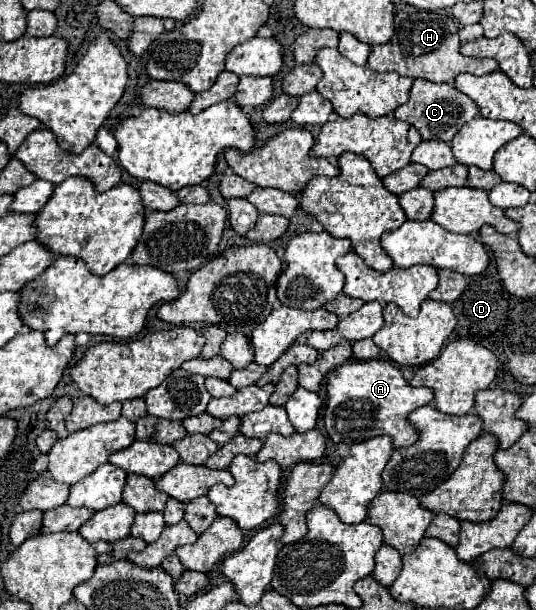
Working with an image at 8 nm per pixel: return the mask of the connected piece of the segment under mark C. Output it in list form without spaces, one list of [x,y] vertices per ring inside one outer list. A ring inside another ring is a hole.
[[[416,79],[410,91],[410,101],[398,107],[394,115],[396,119],[402,119],[414,125],[420,131],[422,139],[442,139],[450,143],[450,139],[456,135],[462,123],[468,123],[474,117],[478,117],[480,109],[476,109],[476,105],[472,103],[472,99],[468,99],[468,95],[464,95],[462,91],[456,91],[452,83],[432,83],[426,79]],[[436,135],[444,135],[444,137],[436,137]]]

